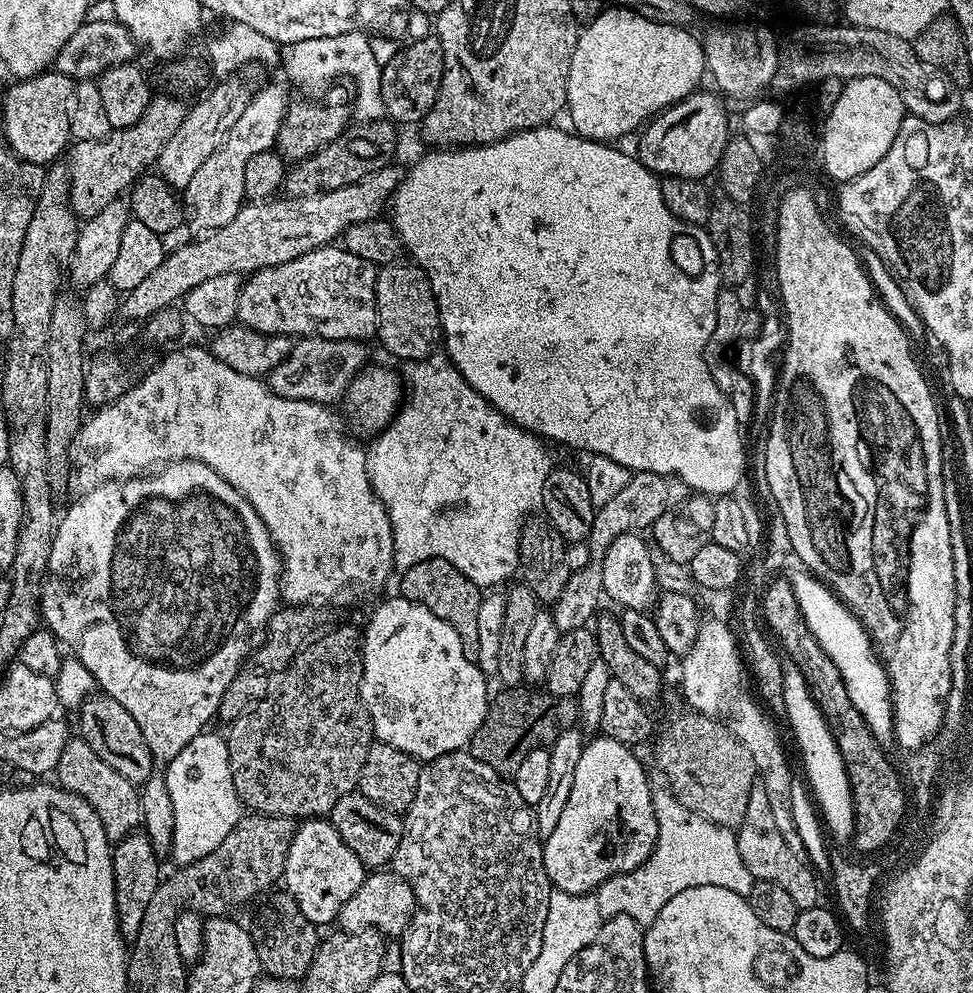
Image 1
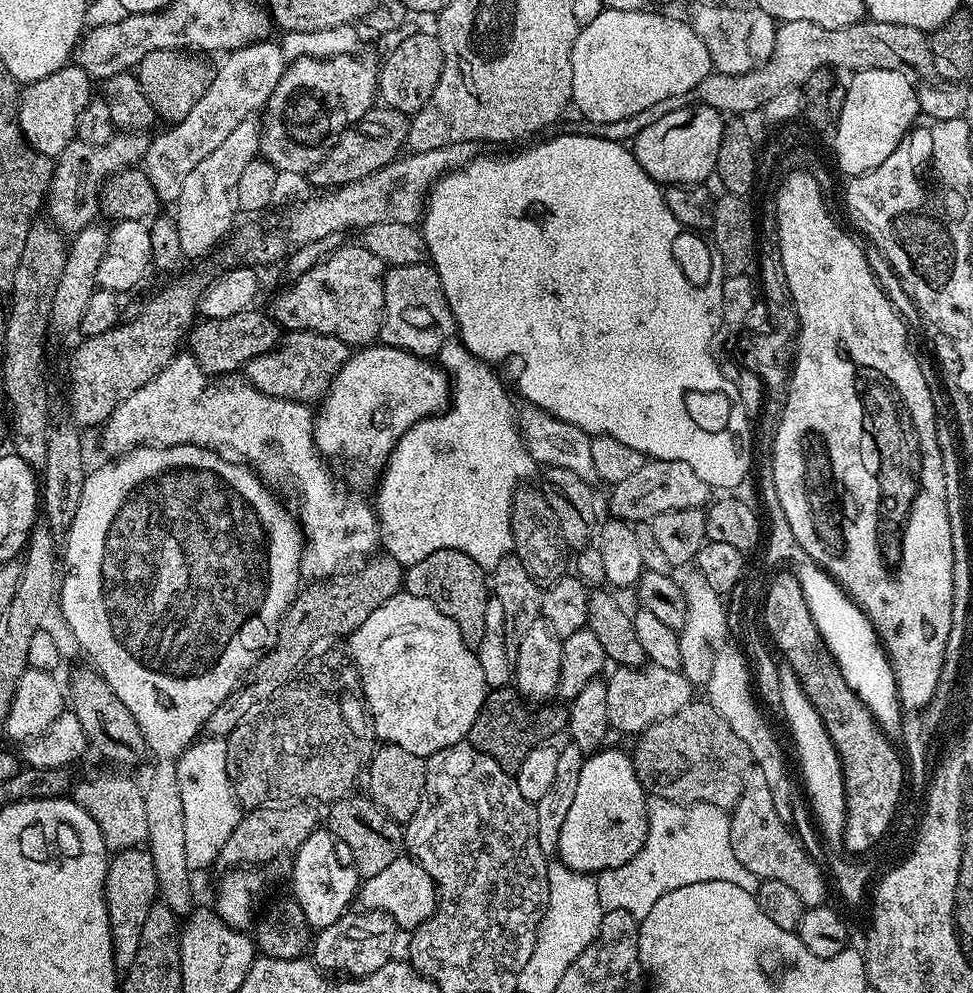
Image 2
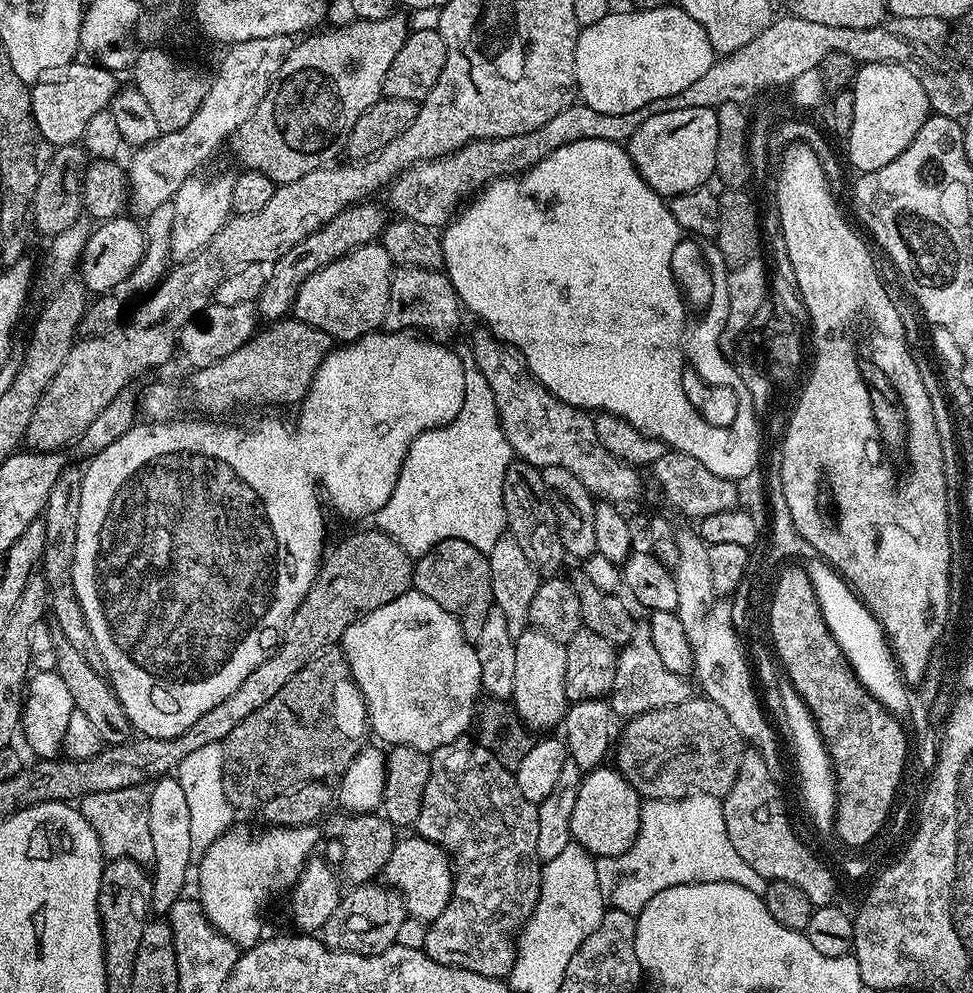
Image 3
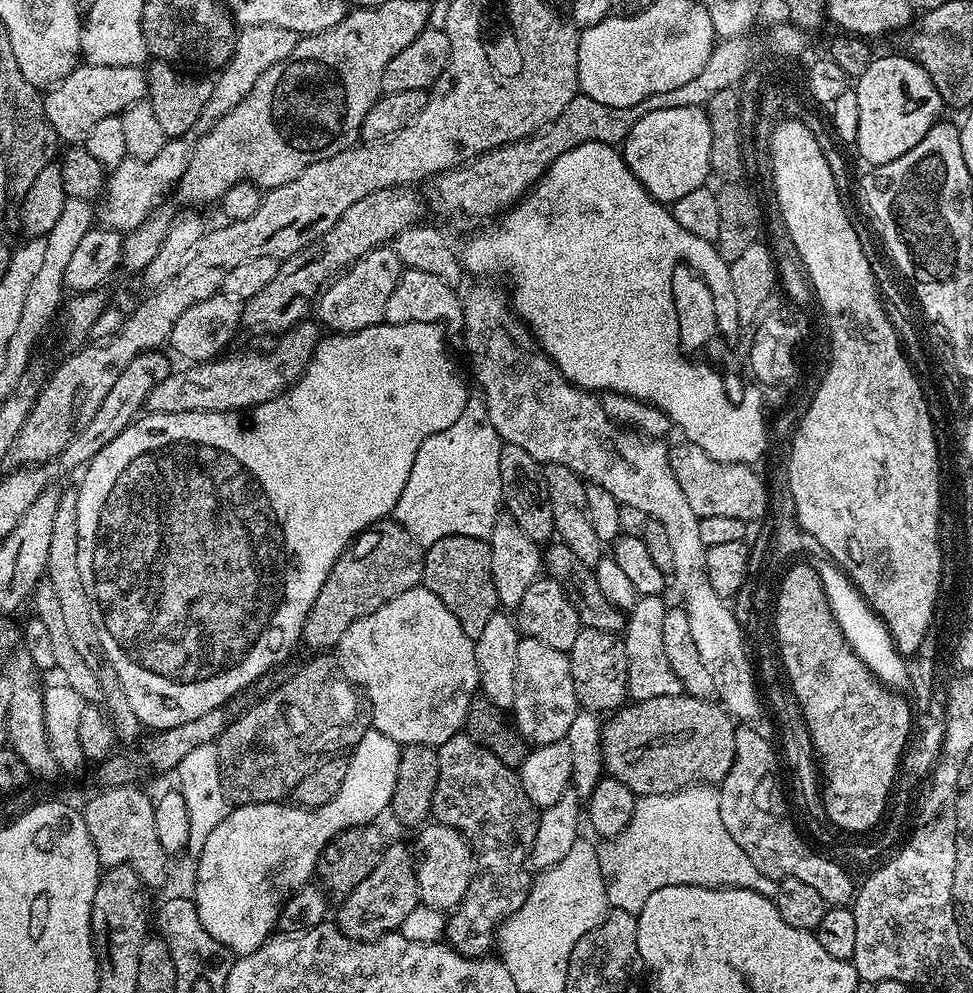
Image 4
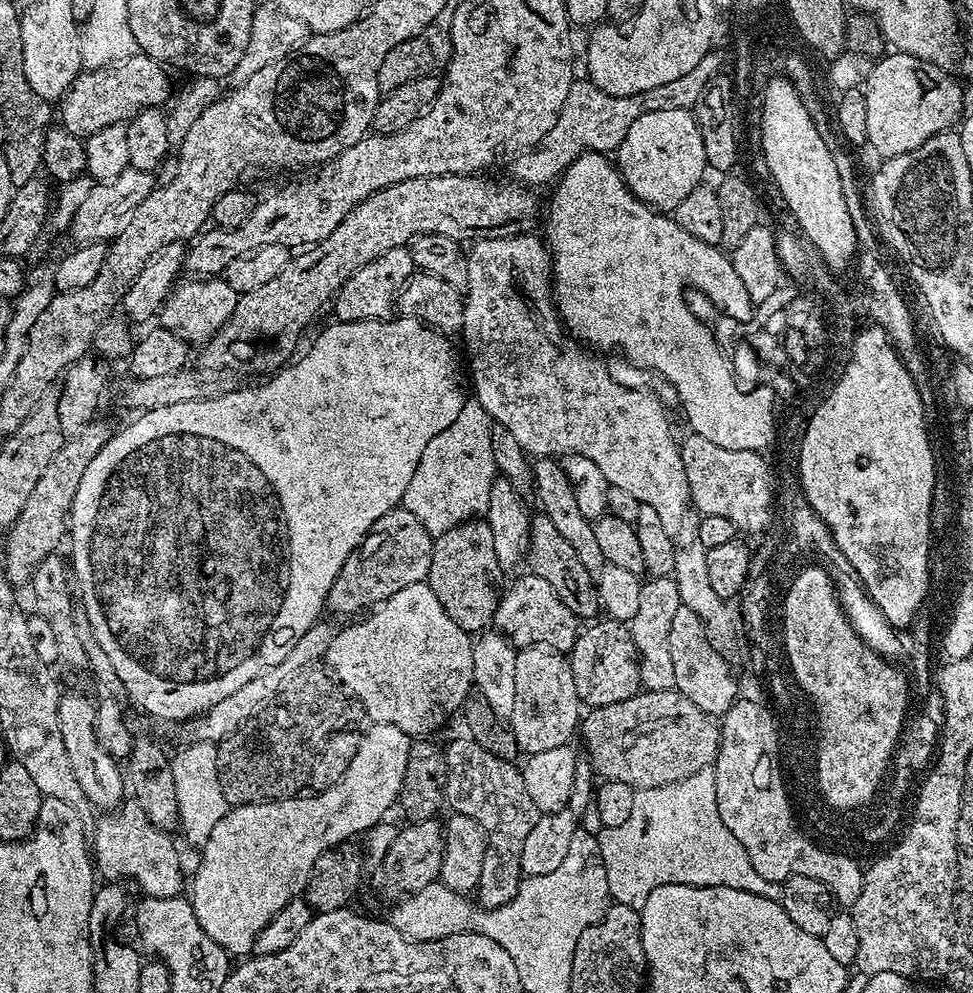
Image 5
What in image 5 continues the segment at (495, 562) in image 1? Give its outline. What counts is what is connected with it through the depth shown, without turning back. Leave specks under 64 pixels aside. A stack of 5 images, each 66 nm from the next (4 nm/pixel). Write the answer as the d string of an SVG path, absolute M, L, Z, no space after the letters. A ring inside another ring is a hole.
M474 398L465 399L462 414L422 450L422 462L406 486L402 506L426 526L432 537L487 513L492 484L498 479L492 445L493 422Z

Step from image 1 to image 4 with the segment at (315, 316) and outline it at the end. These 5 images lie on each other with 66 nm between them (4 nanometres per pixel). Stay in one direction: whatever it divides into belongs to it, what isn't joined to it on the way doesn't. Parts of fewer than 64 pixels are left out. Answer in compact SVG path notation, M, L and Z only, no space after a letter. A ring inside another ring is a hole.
M392 246L370 250L321 291L314 304L319 323L332 334L357 332L385 323L386 302L394 294L394 286L398 286L401 271L399 256Z

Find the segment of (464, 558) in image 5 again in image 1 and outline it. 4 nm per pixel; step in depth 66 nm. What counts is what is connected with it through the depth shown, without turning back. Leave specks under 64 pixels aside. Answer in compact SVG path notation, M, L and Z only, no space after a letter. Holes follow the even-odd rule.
M434 558L426 562L418 562L414 566L403 569L400 580L399 595L425 604L438 618L448 620L454 630L458 630L458 638L462 638L462 650L466 650L466 658L478 658L478 606L482 599L482 590L466 574L462 574L450 562L442 558Z

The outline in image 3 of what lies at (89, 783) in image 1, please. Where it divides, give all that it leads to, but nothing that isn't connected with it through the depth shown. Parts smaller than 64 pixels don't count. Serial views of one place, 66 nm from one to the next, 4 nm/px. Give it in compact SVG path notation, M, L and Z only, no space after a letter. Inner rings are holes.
M143 787L106 790L98 794L83 796L78 801L78 807L82 818L86 818L94 834L98 834L100 849L108 860L117 860L125 856L139 864L151 865L154 858L154 845L150 839L148 792Z

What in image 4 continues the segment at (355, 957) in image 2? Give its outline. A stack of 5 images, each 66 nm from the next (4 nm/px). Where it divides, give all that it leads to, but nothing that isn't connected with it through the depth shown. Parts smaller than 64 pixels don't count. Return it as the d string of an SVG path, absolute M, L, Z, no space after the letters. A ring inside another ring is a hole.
M389 843L374 870L350 894L339 901L340 909L334 917L335 923L345 936L354 940L376 940L388 932L397 931L403 925L406 914L421 903L420 888L416 885L414 852L404 844Z

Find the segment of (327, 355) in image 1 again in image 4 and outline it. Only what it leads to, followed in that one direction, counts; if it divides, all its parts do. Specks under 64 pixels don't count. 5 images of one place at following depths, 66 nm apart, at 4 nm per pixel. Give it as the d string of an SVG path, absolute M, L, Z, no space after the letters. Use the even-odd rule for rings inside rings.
M305 318L290 331L275 337L276 348L268 348L265 352L236 352L233 356L224 354L215 360L184 366L181 372L169 371L168 376L150 390L147 411L166 414L235 412L273 400L300 379L321 339L321 325L315 319Z

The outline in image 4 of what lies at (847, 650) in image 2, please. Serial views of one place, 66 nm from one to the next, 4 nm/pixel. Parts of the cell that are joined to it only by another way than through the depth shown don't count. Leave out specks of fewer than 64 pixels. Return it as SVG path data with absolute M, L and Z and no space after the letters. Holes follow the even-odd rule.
M820 558L820 561L815 561L814 567L824 587L824 593L828 599L830 610L834 614L834 618L846 638L846 642L850 642L850 646L854 652L858 654L858 658L862 658L862 662L866 662L866 666L870 671L874 673L887 688L897 690L907 689L909 687L909 661L896 649L896 643L892 640L892 633L888 631L887 626L883 624L875 610L870 607L868 601L864 599L864 596L856 588L856 585L852 583L851 578L847 576L839 564L833 564L832 561L827 558Z

